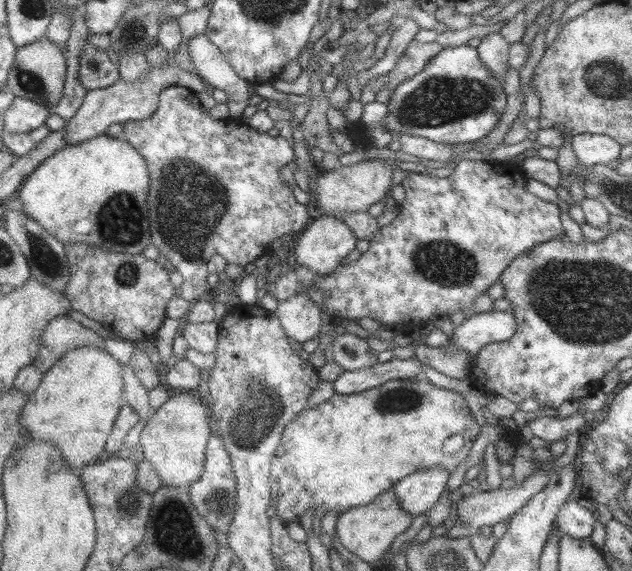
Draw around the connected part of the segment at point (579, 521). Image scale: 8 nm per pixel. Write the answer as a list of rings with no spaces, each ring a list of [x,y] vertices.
[[[569,499],[560,505],[555,517],[557,533],[574,539],[588,538],[596,521],[595,513]]]

